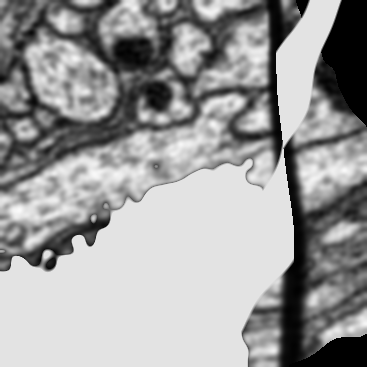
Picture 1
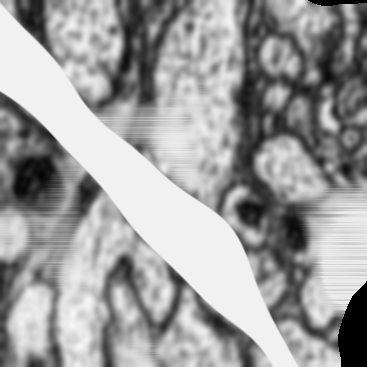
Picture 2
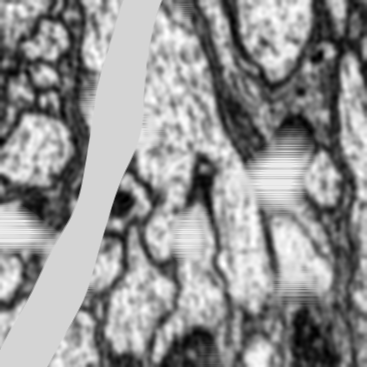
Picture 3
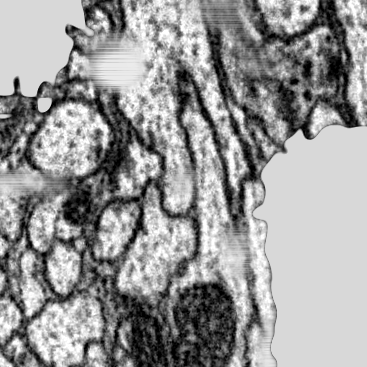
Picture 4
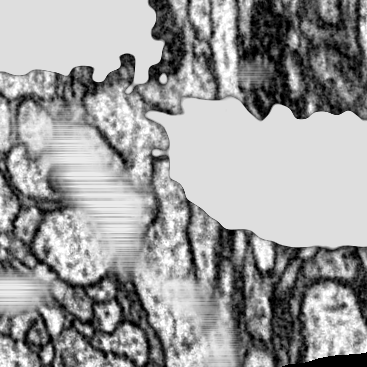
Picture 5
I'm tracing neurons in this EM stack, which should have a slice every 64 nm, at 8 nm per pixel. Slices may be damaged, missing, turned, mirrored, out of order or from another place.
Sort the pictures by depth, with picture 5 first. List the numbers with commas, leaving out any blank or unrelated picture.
5, 4, 3, 2, 1

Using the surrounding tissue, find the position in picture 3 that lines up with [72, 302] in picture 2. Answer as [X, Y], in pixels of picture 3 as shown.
[257, 254]

